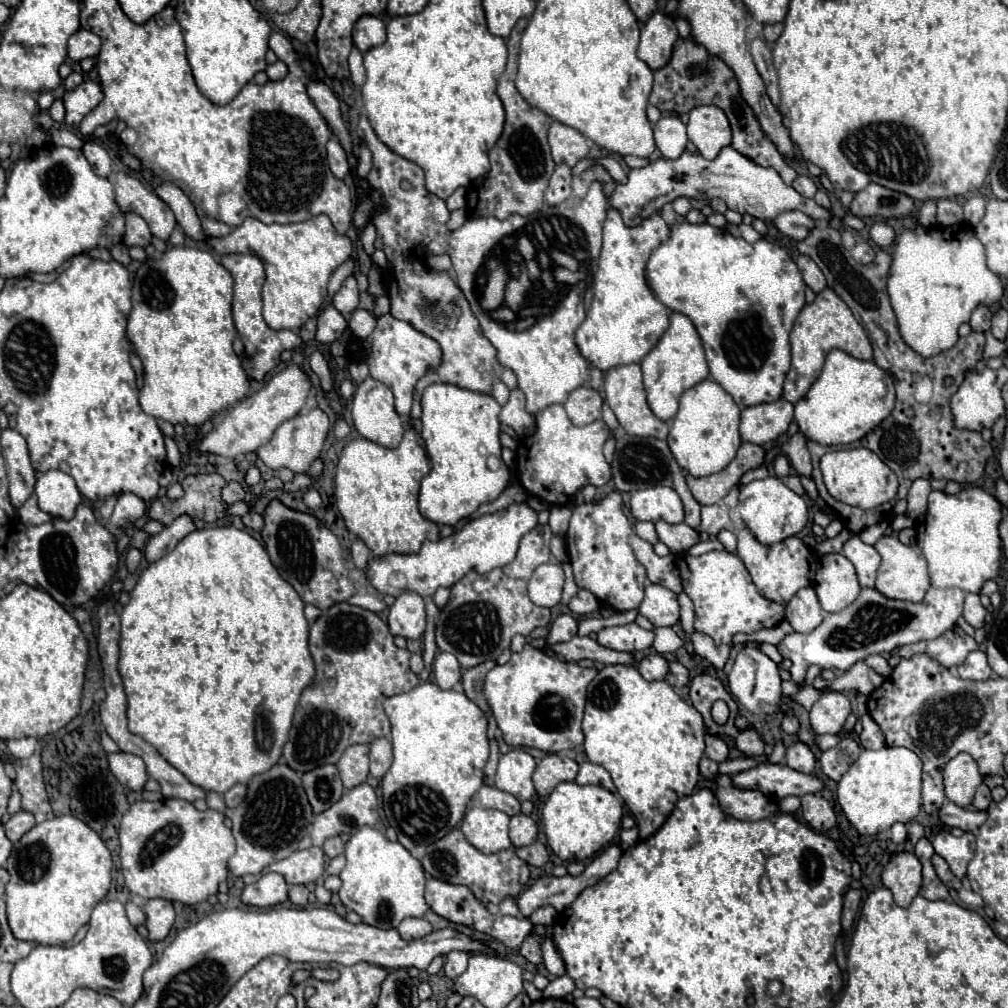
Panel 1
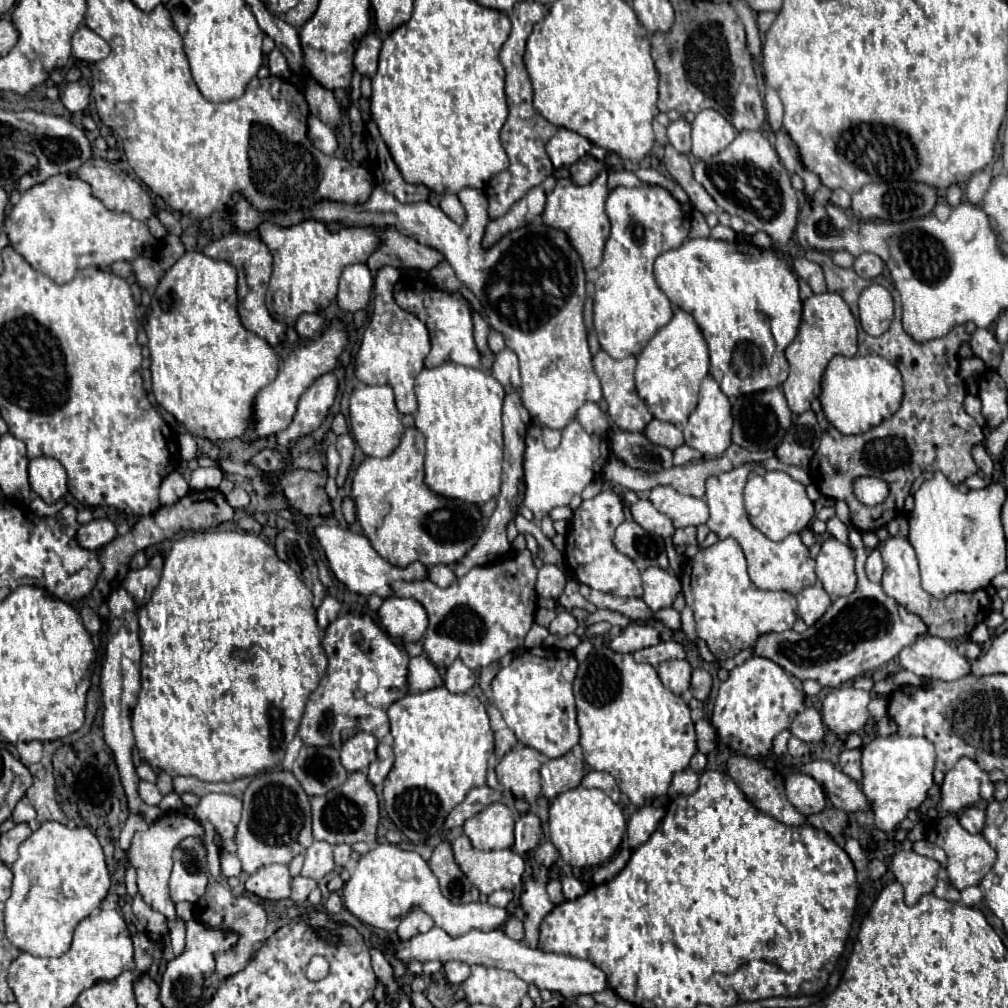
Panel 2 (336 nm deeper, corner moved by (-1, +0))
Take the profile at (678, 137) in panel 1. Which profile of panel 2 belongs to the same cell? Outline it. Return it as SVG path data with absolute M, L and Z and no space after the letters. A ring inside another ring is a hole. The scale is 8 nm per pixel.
M680 117L678 121L672 121L668 125L668 143L672 147L676 147L680 153L690 153L692 149L692 141L690 141L690 123Z

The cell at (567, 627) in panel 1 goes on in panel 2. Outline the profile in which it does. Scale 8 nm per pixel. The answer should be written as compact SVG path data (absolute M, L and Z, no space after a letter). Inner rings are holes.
M560 611L560 613L556 615L556 619L550 623L548 631L550 631L552 635L566 637L566 635L574 633L576 627L578 627L578 623L576 623L576 619L572 617L572 613L568 613L568 611Z

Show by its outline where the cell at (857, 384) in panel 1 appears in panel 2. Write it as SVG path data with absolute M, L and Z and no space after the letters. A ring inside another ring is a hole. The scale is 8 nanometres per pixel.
M836 355L832 357L824 371L820 403L830 425L834 425L842 435L858 435L892 417L902 403L902 395L904 395L902 375L884 357Z

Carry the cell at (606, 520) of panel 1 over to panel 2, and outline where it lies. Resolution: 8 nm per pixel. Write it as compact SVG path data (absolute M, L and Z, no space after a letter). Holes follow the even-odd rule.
M610 489L602 491L594 499L582 501L572 517L564 555L567 563L570 561L570 571L574 571L574 577L588 587L618 597L642 597L642 579L638 567L614 545L614 531L620 523L624 523L624 519L624 503L620 495Z

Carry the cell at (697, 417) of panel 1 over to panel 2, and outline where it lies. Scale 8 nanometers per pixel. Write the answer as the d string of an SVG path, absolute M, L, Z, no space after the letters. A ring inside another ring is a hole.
M708 375L702 385L700 385L700 397L698 397L698 407L690 415L688 423L682 427L684 433L684 443L696 451L702 453L706 461L722 457L722 453L732 445L732 427L734 427L734 417L732 417L732 405L728 397L720 391L718 383Z

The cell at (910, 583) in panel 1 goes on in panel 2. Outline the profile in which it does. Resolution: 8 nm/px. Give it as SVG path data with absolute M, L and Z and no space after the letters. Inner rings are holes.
M888 537L882 547L882 559L884 559L884 577L882 577L882 589L886 595L894 597L902 607L906 607L908 611L920 615L924 619L924 623L928 625L928 633L942 637L942 639L964 639L970 635L970 631L976 627L976 623L980 623L992 603L986 595L986 591L974 591L974 593L952 593L948 599L938 601L934 597L930 597L926 591L922 591L920 587L920 575L918 575L918 559L916 553L912 549L912 545L908 543L908 539L904 537Z

